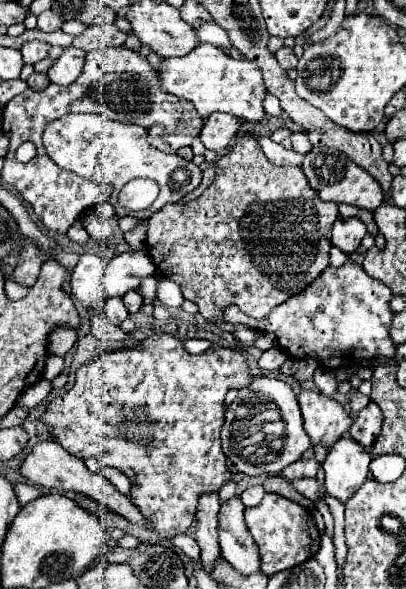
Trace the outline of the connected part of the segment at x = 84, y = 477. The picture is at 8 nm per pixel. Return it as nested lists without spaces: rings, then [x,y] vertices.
[[[40,441],[32,447],[32,451],[24,457],[22,465],[20,465],[20,473],[34,485],[38,487],[48,487],[48,489],[60,489],[60,491],[78,491],[84,493],[88,497],[94,497],[102,507],[112,509],[116,513],[120,513],[122,517],[130,519],[132,523],[146,523],[146,519],[140,515],[138,507],[130,501],[128,495],[120,493],[104,475],[96,475],[90,469],[86,469],[84,461],[70,455],[58,441]]]

